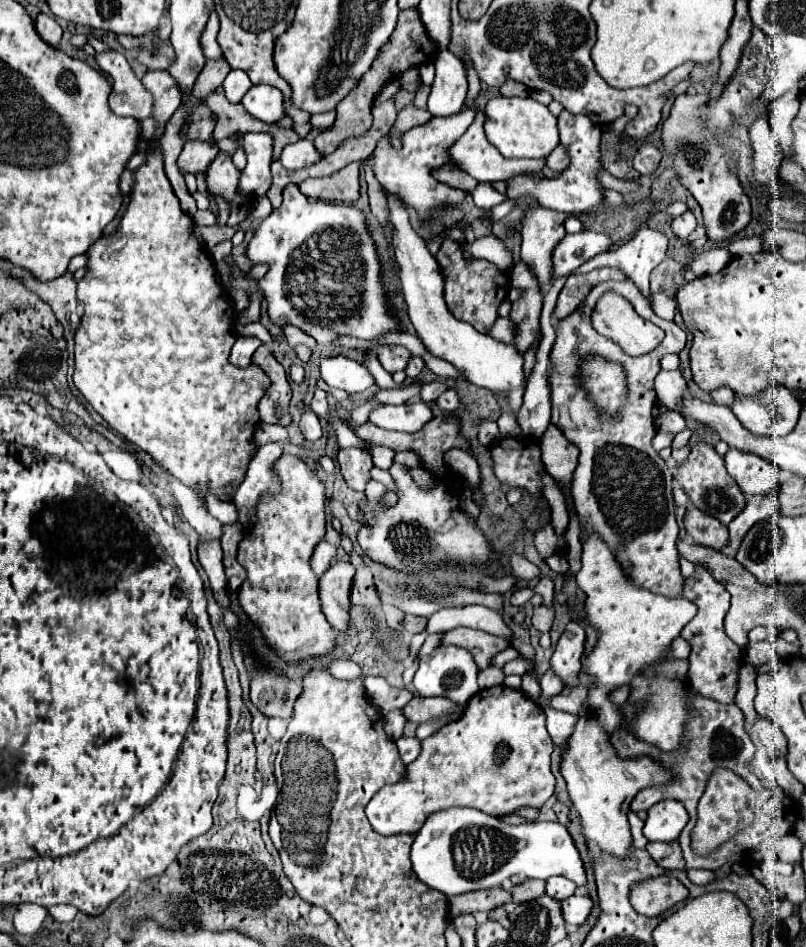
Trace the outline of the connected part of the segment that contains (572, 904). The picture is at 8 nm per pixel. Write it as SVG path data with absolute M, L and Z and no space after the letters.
M571 895L571 897L561 901L563 919L565 919L565 923L571 923L571 925L583 925L591 907L593 907L593 903L587 895L585 897L583 895Z

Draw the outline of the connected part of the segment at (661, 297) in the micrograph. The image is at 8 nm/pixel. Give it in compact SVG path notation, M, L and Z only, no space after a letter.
M653 293L651 295L651 301L653 301L653 311L659 315L659 317L663 317L663 319L667 319L667 321L671 321L673 317L675 317L675 309L677 309L677 303L675 303L675 297L673 295L667 295L667 293Z

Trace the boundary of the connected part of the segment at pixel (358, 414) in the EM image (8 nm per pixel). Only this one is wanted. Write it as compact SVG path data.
M363 403L361 407L357 407L357 409L353 411L353 415L351 415L349 429L357 427L357 423L365 423L365 421L367 421L367 417L369 417L369 411L371 411L373 407L377 407L377 405L379 405L379 403Z

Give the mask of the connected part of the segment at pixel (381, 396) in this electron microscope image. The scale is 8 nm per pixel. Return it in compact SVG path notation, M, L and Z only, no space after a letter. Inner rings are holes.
M418 382L404 389L380 390L375 398L382 404L400 405L413 397L419 396L422 386L423 383Z

